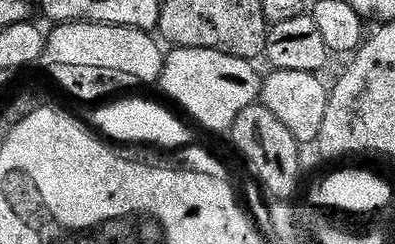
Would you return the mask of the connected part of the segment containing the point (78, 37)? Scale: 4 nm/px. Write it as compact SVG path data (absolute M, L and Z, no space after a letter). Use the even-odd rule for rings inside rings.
M65 22L52 30L55 31L46 35L47 43L41 59L44 67L57 68L60 64L107 66L126 70L136 77L139 84L158 83L165 54L164 51L159 51L160 43L155 43L148 31L134 30L128 26L106 26L96 22Z

